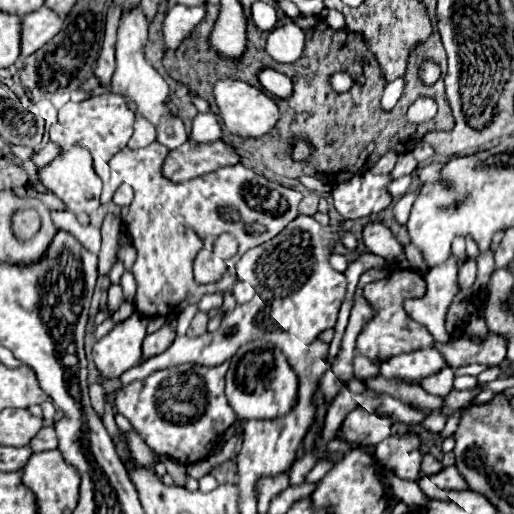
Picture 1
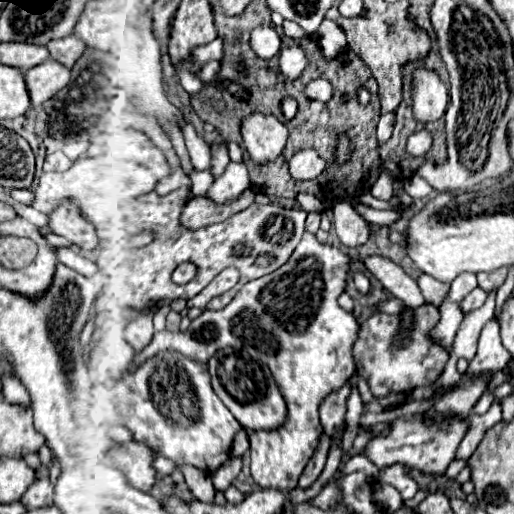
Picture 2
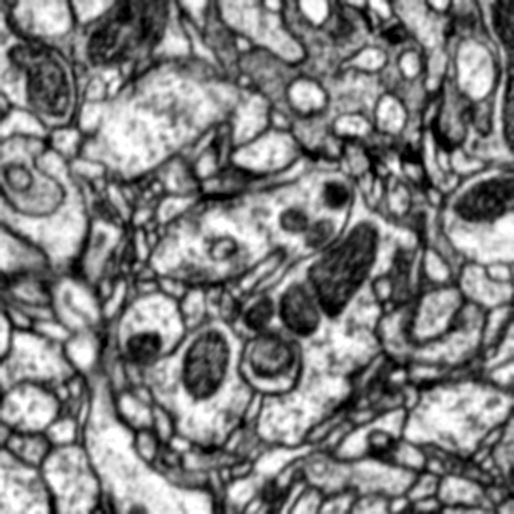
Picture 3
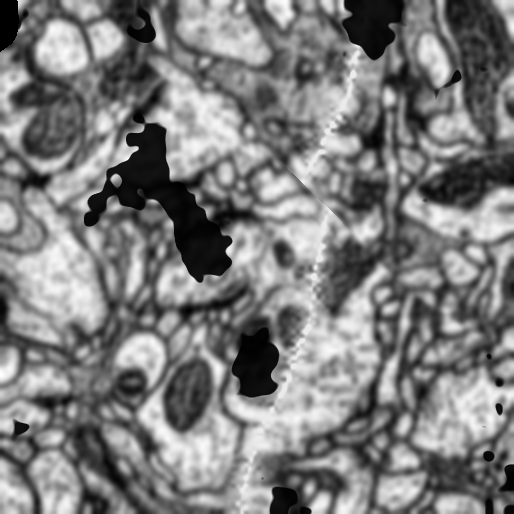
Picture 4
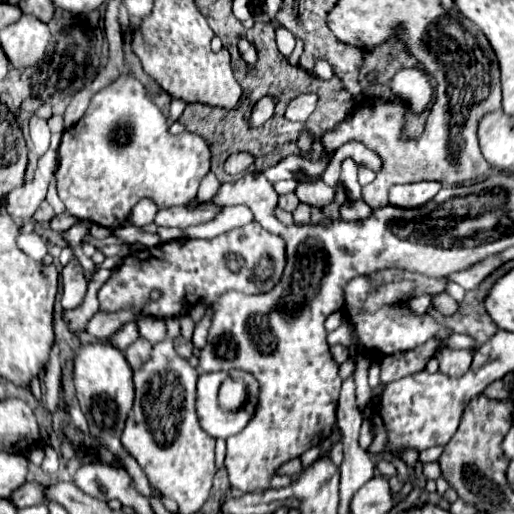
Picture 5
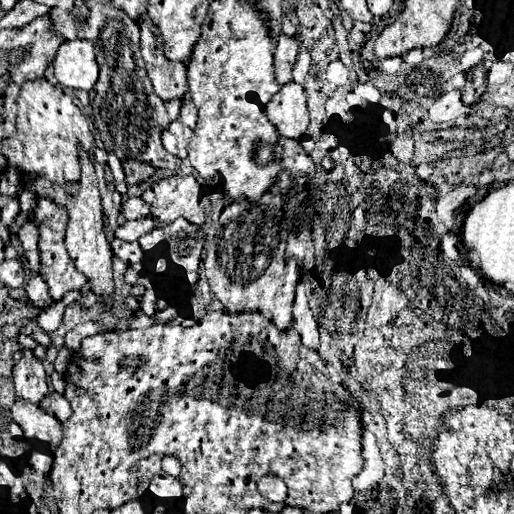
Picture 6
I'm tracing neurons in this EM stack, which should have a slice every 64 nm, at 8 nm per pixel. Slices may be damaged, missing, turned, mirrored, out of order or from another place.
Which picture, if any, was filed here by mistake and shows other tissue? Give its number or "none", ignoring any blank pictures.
6

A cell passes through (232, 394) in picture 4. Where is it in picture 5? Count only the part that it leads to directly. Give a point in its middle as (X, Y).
(218, 423)

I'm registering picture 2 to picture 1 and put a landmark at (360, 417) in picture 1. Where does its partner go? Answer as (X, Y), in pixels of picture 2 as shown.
(358, 438)

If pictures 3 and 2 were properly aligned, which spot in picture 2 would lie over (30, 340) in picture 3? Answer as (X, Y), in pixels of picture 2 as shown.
(6, 411)

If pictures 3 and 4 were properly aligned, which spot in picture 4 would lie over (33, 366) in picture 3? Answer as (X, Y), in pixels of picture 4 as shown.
(35, 386)

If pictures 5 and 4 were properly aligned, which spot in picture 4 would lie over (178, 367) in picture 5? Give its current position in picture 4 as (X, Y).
(209, 355)

